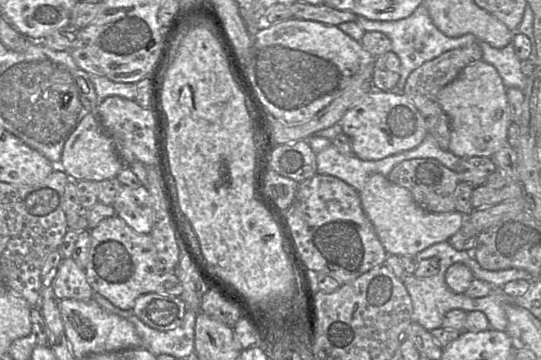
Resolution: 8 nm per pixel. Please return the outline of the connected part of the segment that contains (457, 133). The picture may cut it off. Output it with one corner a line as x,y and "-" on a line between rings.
481,60
466,66
454,81
439,91
438,100
450,119
448,151
452,154
459,158
490,158
508,144
512,111
507,98
507,86
493,65

